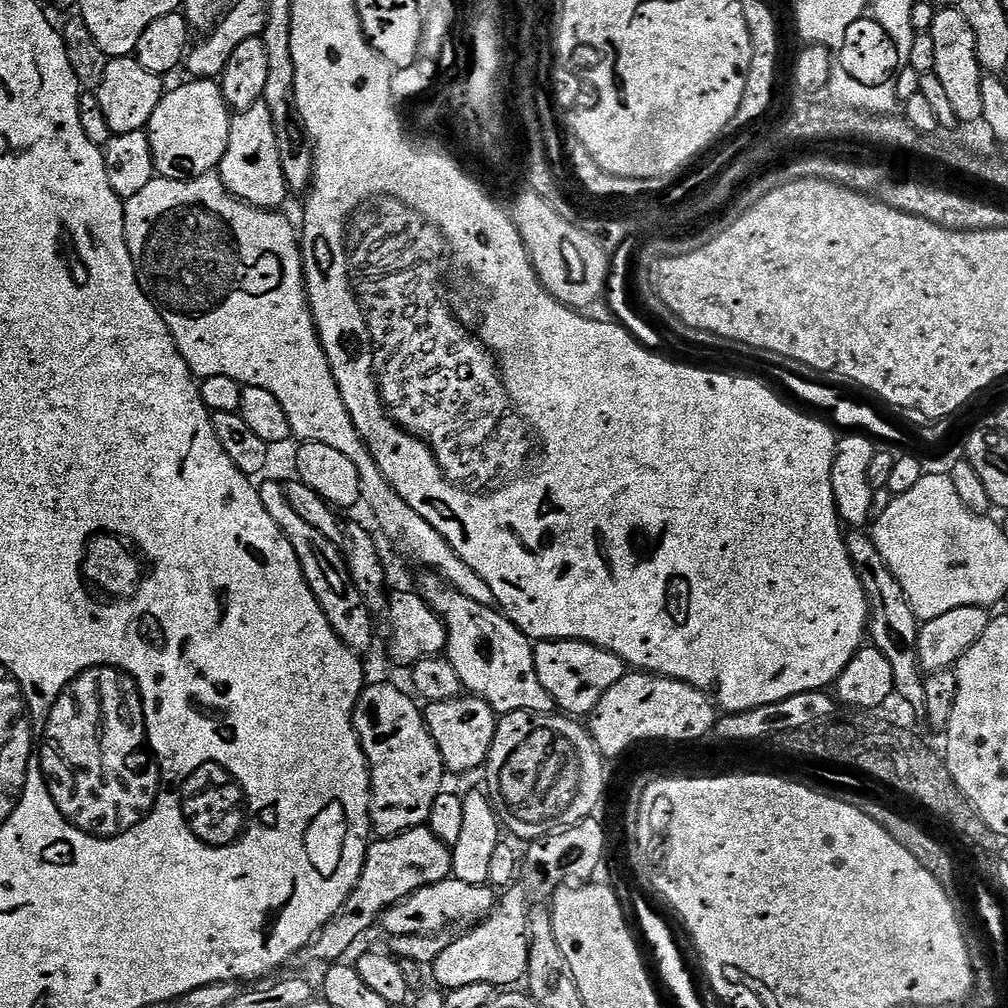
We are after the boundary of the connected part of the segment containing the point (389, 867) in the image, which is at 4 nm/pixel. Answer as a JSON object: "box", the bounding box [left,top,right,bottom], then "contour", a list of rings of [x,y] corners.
{"box":[299,826,452,966],"contour":[[[427,826],[411,828],[397,836],[373,839],[368,846],[362,874],[350,898],[346,898],[344,909],[299,952],[299,963],[303,965],[311,961],[321,961],[331,966],[341,961],[349,944],[352,944],[362,931],[377,927],[386,909],[397,904],[402,898],[426,886],[434,886],[451,876],[452,849]]]}

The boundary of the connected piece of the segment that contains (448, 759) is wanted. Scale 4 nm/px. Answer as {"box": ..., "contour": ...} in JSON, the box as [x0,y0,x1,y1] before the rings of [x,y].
{"box":[423,694,498,773],"contour":[[[461,694],[446,702],[428,704],[427,707],[423,709],[424,720],[427,722],[430,734],[442,754],[445,769],[447,769],[449,773],[472,772],[475,768],[483,769],[485,767],[488,755],[490,754],[490,746],[494,742],[494,734],[496,733],[498,723],[497,713],[492,713],[492,706],[489,701],[478,698],[477,696]]]}

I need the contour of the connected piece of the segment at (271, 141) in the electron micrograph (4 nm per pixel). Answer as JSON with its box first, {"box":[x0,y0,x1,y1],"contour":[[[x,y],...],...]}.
{"box":[218,102,290,210],"contour":[[[263,102],[233,115],[230,142],[226,146],[226,154],[220,163],[218,175],[231,196],[236,196],[251,208],[280,210],[285,207],[284,199],[289,199],[290,193],[286,178],[282,174],[278,134],[274,130],[274,118]]]}

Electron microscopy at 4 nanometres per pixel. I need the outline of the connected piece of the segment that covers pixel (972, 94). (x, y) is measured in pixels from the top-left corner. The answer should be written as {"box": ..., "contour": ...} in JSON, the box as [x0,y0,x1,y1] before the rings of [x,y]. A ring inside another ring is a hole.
{"box":[930,6,985,125],"contour":[[[955,6],[940,8],[937,11],[930,35],[934,38],[934,66],[938,82],[946,89],[950,103],[954,106],[957,121],[963,124],[979,125],[984,119],[982,110],[982,82],[985,73],[978,62],[978,50],[974,46],[974,30],[970,30],[970,22]]]}

